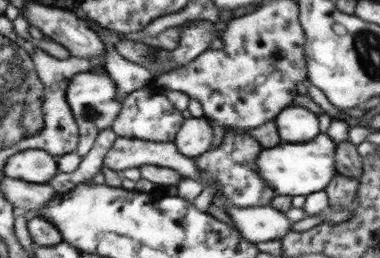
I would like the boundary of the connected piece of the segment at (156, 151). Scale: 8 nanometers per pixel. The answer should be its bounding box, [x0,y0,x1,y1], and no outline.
[103,137,202,182]

